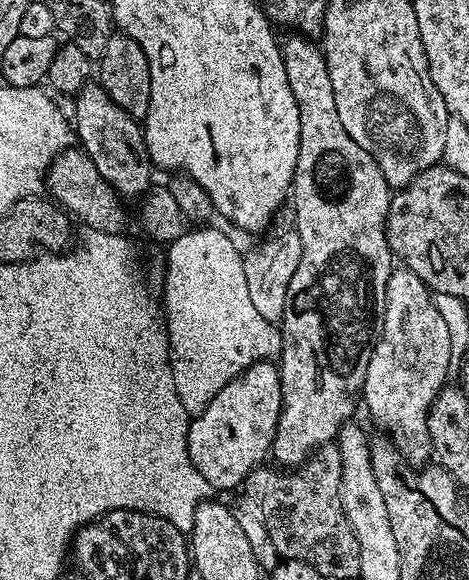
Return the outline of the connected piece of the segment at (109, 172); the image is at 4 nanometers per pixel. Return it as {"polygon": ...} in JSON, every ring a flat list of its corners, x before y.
{"polygon":[[100,82,84,84,75,93,75,99,77,101,73,104,71,124,75,129,75,140,80,149,92,160,99,174,113,187,118,196,144,197,151,185,151,161,147,154,142,125,131,114,127,114,127,110,111,102,107,90,103,90]]}

